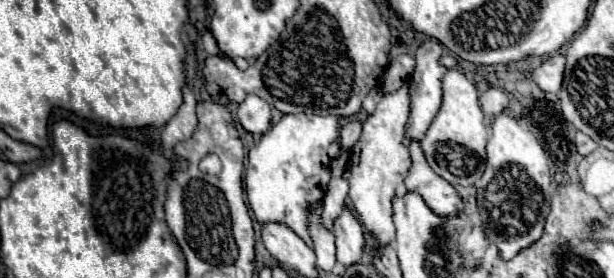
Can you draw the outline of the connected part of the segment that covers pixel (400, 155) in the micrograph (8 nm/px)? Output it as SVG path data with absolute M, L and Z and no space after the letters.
M404 83L398 91L386 93L380 103L376 105L376 111L368 115L364 121L362 137L352 149L352 161L350 163L350 205L358 213L358 219L364 223L364 227L374 235L374 239L382 243L390 243L394 239L394 223L392 223L392 197L396 193L396 187L404 181L408 169L412 167L410 151L402 143L406 139L406 125L410 117L410 85Z

